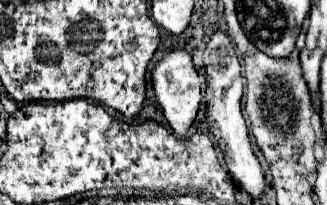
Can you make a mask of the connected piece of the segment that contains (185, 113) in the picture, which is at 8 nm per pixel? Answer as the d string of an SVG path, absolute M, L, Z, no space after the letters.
M173 49L173 51L165 53L157 61L157 65L151 69L151 83L153 83L155 99L157 99L159 107L163 109L167 123L171 125L171 129L175 131L177 137L185 137L187 129L195 121L199 103L201 103L201 81L199 81L199 73L191 61L191 55L185 49Z

